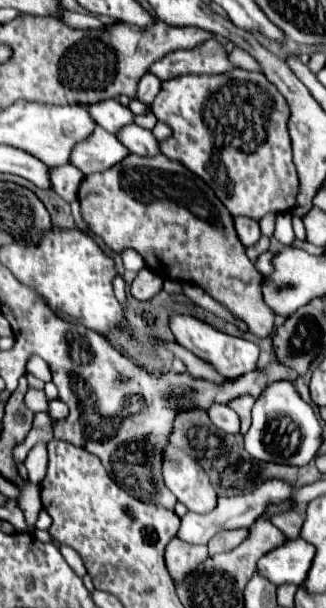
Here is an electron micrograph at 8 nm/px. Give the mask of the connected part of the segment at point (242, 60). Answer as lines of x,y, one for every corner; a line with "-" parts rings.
234,47
229,54
229,60
237,68
247,71
257,71
262,73
262,69
258,62
245,50
240,47

